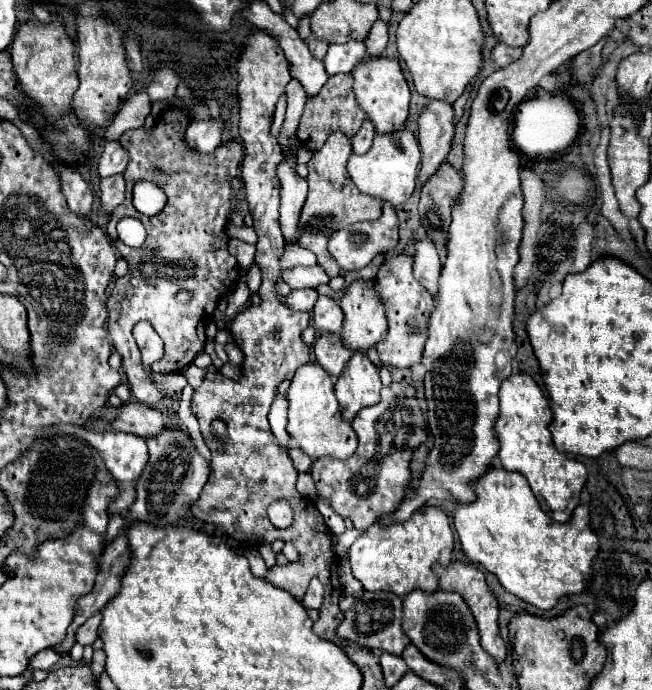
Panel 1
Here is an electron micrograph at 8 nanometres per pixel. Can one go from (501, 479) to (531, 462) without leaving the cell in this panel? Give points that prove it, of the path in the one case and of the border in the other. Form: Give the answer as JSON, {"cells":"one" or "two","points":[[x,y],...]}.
{"cells":"two","points":[[498,463],[508,471],[517,471],[523,474],[533,494],[541,500],[544,509],[557,522],[570,520],[571,514],[580,505]]}

